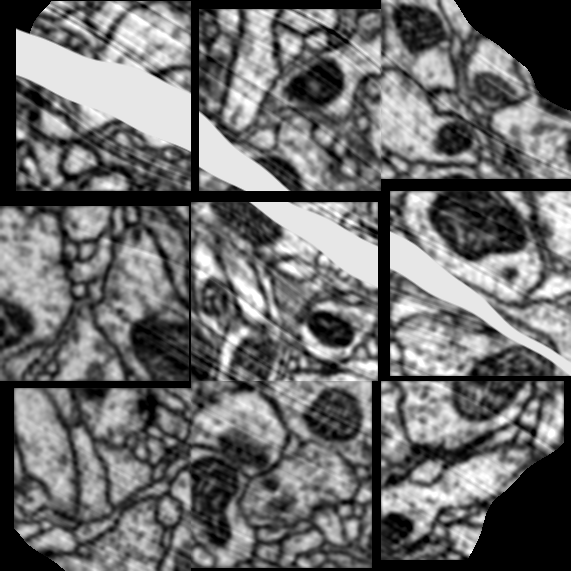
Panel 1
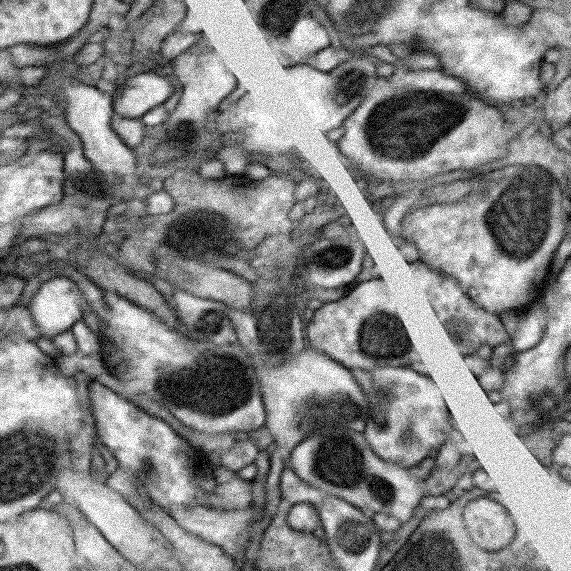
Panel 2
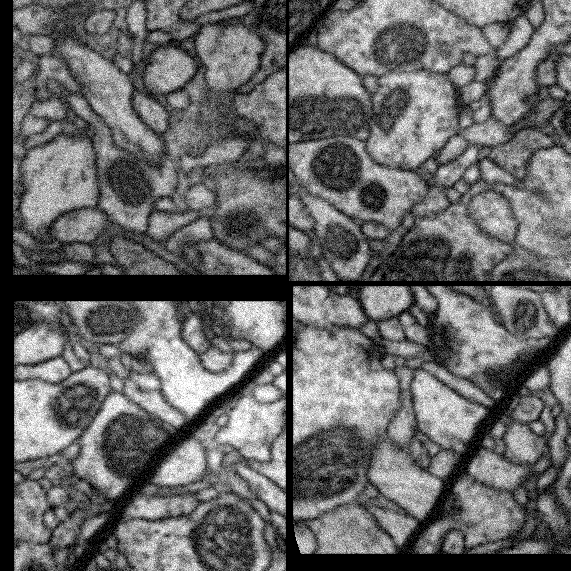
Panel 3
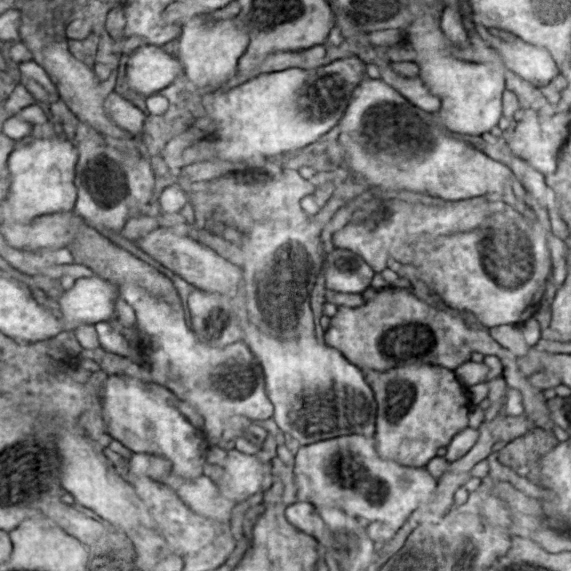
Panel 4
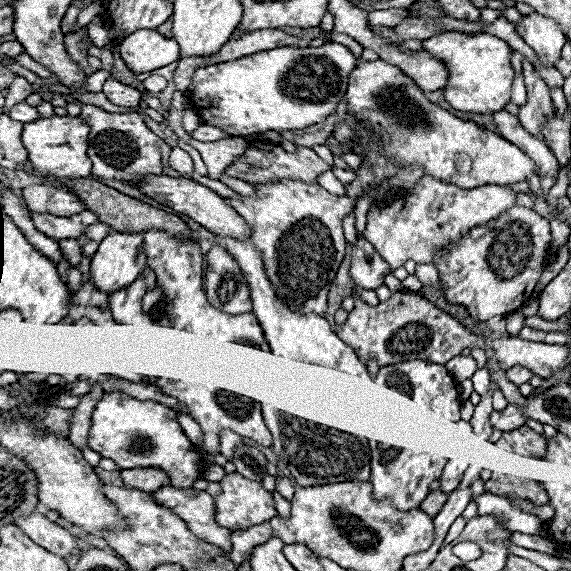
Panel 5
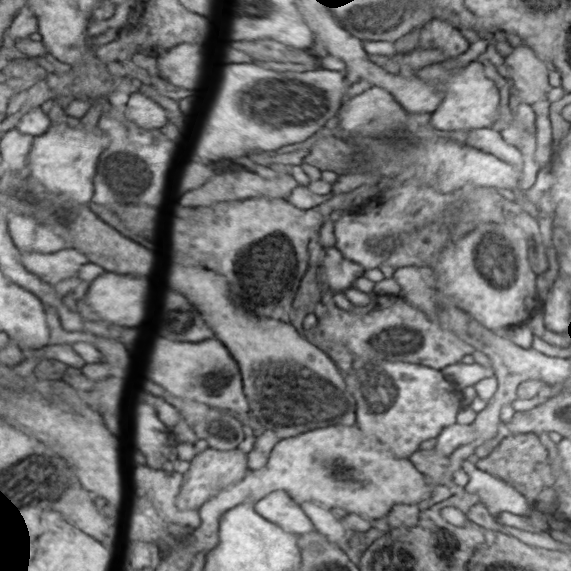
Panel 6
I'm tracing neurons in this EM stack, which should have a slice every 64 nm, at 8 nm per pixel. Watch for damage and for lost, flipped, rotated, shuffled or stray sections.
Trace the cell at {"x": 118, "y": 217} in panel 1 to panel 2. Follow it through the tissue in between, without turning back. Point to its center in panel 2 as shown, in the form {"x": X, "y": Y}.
{"x": 90, "y": 318}

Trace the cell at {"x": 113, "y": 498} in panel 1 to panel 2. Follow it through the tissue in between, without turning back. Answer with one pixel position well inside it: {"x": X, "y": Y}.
{"x": 223, "y": 529}

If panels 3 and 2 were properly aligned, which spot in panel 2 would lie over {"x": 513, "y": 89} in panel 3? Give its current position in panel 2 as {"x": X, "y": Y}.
{"x": 534, "y": 383}

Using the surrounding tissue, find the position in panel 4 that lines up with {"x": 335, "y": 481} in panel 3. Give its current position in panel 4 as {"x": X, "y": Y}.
{"x": 33, "y": 490}

